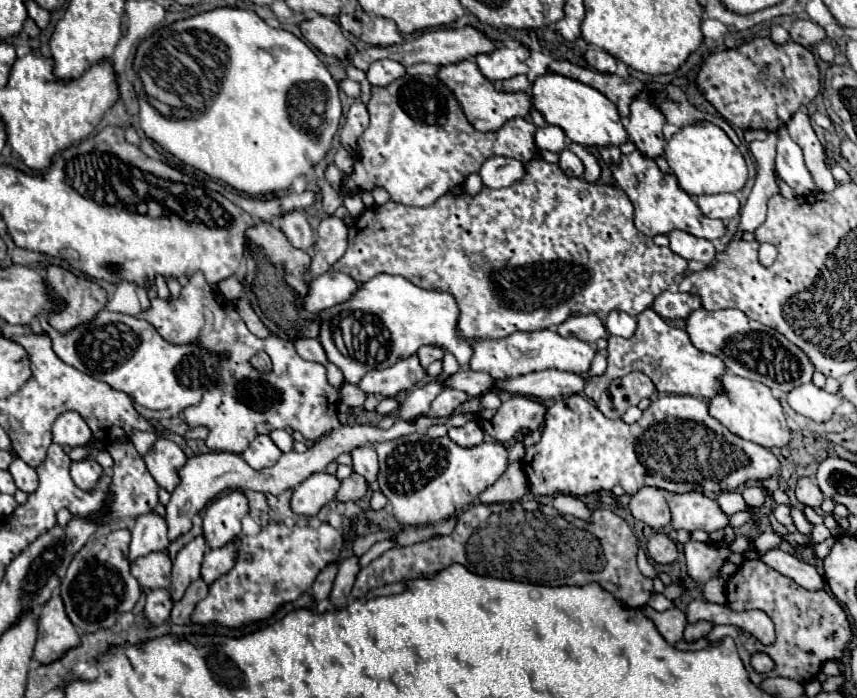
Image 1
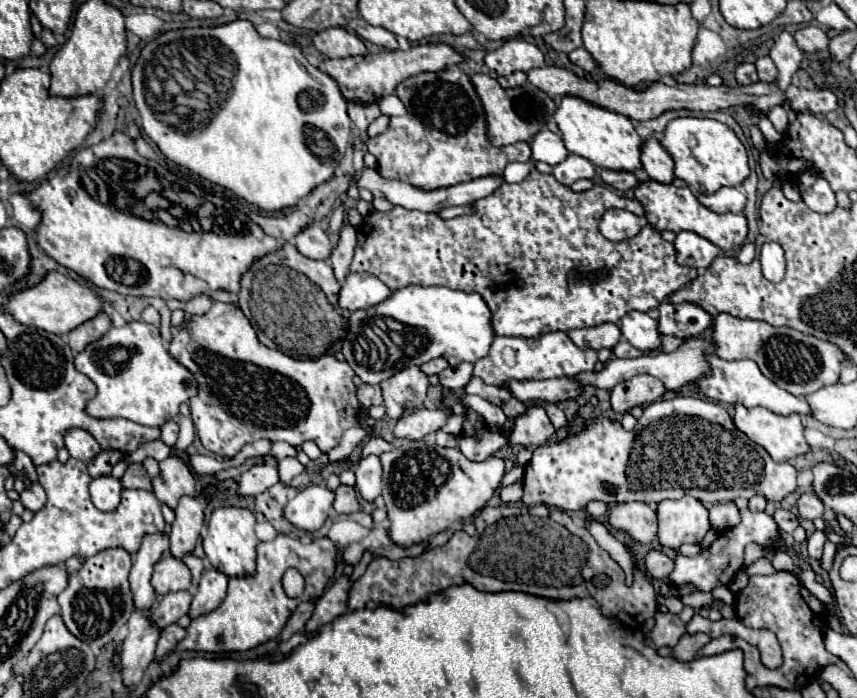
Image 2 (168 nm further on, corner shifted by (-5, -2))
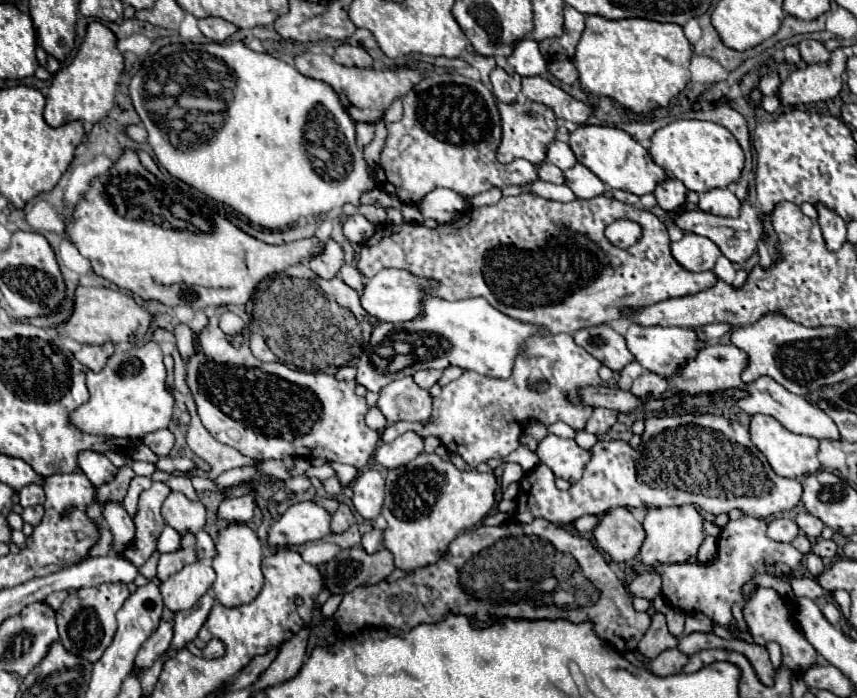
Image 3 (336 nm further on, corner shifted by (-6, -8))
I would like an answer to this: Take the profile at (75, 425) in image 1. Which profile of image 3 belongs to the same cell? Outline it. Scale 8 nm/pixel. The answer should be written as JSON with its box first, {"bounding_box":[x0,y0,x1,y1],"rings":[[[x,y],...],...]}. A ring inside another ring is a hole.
{"bounding_box":[77,451,117,485],"rings":[[[95,451],[79,453],[77,461],[79,461],[81,471],[89,477],[89,481],[93,485],[103,485],[103,483],[111,481],[113,475],[117,473],[117,467],[113,467],[113,463],[105,455],[95,453]]]}

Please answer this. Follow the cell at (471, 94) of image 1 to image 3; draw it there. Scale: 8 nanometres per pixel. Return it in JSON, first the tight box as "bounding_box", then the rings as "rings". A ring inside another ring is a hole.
{"bounding_box":[497,99,557,165],"rings":[[[529,99],[513,101],[509,105],[499,101],[497,107],[499,107],[499,115],[501,115],[501,129],[503,129],[503,137],[501,137],[501,143],[497,149],[497,159],[501,163],[509,163],[517,157],[523,157],[523,159],[531,161],[533,165],[543,163],[547,145],[553,141],[555,131],[557,131],[553,111],[547,105],[541,105],[541,103],[535,103]]]}

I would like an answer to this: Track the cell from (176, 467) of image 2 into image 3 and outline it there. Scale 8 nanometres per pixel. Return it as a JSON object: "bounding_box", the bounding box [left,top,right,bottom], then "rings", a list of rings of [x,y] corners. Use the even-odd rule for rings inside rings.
{"bounding_box":[161,491,205,533],"rings":[[[171,491],[163,501],[161,515],[167,525],[175,531],[185,533],[187,529],[199,533],[205,527],[205,507],[201,501],[191,501],[179,491]]]}

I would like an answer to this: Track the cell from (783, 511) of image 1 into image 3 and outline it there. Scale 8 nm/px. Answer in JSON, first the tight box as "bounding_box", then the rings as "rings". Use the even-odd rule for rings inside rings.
{"bounding_box":[767,519,799,543],"rings":[[[773,519],[769,523],[769,529],[767,529],[767,535],[773,539],[773,541],[785,541],[785,543],[791,543],[795,537],[797,537],[799,529],[797,529],[797,523],[791,521],[791,519]]]}

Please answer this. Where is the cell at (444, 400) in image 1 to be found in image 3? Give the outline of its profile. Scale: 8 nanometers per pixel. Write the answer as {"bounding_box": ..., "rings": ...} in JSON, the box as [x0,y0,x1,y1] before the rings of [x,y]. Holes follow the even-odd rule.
{"bounding_box":[375,431,423,469],"rings":[[[407,431],[403,433],[401,437],[397,437],[395,441],[391,443],[381,443],[377,447],[377,453],[375,453],[375,459],[387,467],[387,469],[393,469],[393,467],[401,467],[401,465],[407,465],[413,457],[417,457],[419,453],[423,453],[423,439],[417,437],[417,433],[413,431]]]}

